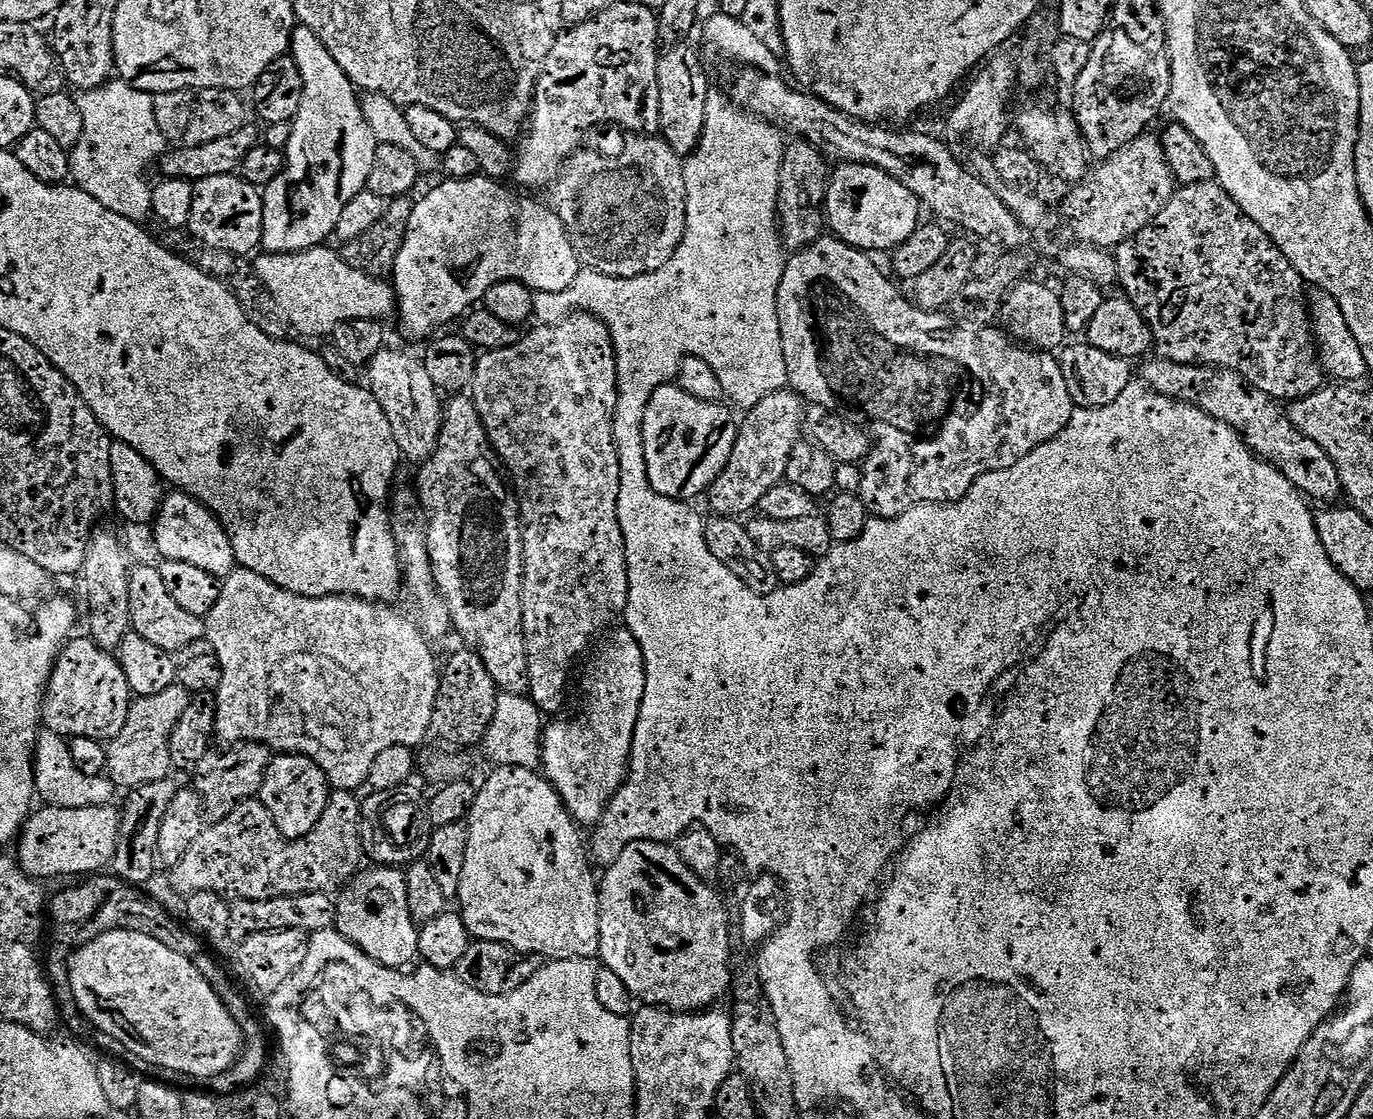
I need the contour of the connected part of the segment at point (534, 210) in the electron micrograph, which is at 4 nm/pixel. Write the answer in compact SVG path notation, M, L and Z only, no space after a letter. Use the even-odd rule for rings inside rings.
M483 174L470 177L468 180L445 179L445 184L440 184L437 188L432 188L420 201L410 208L410 222L406 230L406 238L402 242L402 250L398 250L398 258L394 262L394 270L390 277L390 283L396 290L396 307L398 309L398 321L400 320L400 328L412 340L427 341L435 328L440 328L443 324L448 324L451 320L459 321L469 310L475 309L477 305L485 299L487 292L495 286L496 283L504 281L516 281L524 284L525 287L531 289L533 293L537 292L561 292L566 290L566 286L570 286L570 282L574 282L574 278L578 278L578 274L582 271L582 265L578 254L574 250L574 246L568 237L566 226L562 222L562 218L558 218L555 207L539 204L536 200L519 200L516 196L508 196L508 192L495 179L489 179Z

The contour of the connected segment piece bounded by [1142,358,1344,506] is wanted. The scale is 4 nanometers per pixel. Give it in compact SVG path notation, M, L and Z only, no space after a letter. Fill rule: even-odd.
M1155 358L1144 368L1143 383L1152 391L1180 400L1183 404L1195 404L1221 424L1229 426L1240 435L1244 445L1255 456L1277 468L1283 476L1309 501L1317 500L1320 506L1328 506L1341 499L1344 487L1338 474L1338 466L1314 442L1306 438L1302 430L1290 422L1281 401L1258 390L1242 374L1229 368L1209 368L1199 364L1179 364L1173 360Z

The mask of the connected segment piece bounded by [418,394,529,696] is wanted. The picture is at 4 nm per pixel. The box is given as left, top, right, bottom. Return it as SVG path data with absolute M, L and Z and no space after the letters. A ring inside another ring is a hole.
M456 394L447 401L443 409L441 434L436 449L431 457L419 465L424 472L421 476L421 495L418 498L419 507L428 514L426 535L428 538L428 553L430 566L434 574L434 582L446 602L450 606L450 618L453 631L465 641L469 649L474 650L483 660L486 670L492 676L496 687L505 695L520 696L529 693L529 666L526 658L525 632L522 626L524 613L524 534L520 522L506 522L506 540L508 540L508 570L504 592L500 600L488 609L478 606L466 598L467 584L464 582L464 567L462 566L462 546L464 536L461 529L465 524L460 521L465 501L473 496L476 479L486 482L496 491L497 496L508 492L508 470L500 461L500 455L493 450L488 441L486 426L476 409L476 403L467 395ZM448 498L450 498L450 548L434 548L446 542L446 520L448 520Z

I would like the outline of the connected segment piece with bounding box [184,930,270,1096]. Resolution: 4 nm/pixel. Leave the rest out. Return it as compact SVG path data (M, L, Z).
M189 930L184 935L184 956L196 962L202 978L206 978L210 982L210 986L214 986L214 994L218 994L218 998L222 998L222 1002L228 1008L229 1012L235 1014L236 1020L240 1023L240 1027L243 1028L246 1037L246 1047L241 1051L236 1065L230 1071L218 1074L206 1082L206 1088L209 1093L219 1094L218 1092L221 1092L222 1095L228 1096L231 1092L238 1091L239 1088L250 1087L263 1074L264 1067L268 1064L268 1040L270 1044L270 1036L259 1015L256 1017L252 1012L244 1012L248 1008L248 1000L236 989L237 981L235 979L232 981L228 977L227 970L210 953L204 951L208 950L206 950L200 937L195 932Z

